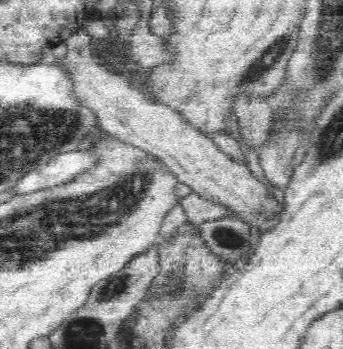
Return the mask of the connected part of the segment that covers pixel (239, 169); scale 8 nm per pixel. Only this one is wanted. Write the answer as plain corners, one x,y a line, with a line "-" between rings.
81,28
71,37
70,45
64,58
59,59
50,55
45,58
45,63
47,63
47,66
59,67
59,70
67,75
67,91
71,91
77,105
91,111
98,128
158,156
182,183
185,191
189,190
200,198
225,208
229,215
233,215
233,217
249,227
262,226
264,222
273,220
279,214
281,217
283,216
286,208
275,198
273,192
269,192
269,188
266,186
267,182
260,182
257,178
254,178
246,165
235,162
229,155
223,153
211,139
203,137
203,134
199,133
195,128
183,123
179,113
175,113
169,107
151,103
149,97
133,85
134,81
129,76
129,73
116,74
105,69
103,65
99,65
99,61
94,57
91,49
93,42
93,38
89,36
84,28

